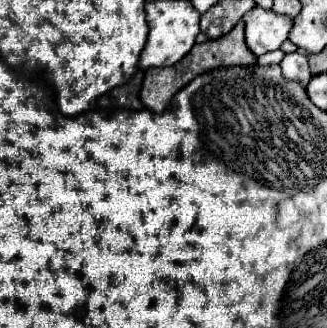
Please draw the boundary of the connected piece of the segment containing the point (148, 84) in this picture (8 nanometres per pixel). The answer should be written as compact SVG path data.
M242 21L230 33L222 35L220 39L210 39L202 45L194 45L192 51L184 59L174 63L172 67L146 69L140 99L150 111L164 111L166 105L170 103L172 95L176 95L182 87L186 87L194 77L198 77L206 71L218 69L218 67L234 67L234 65L256 65L256 55L248 49L248 45L244 41L244 23Z

